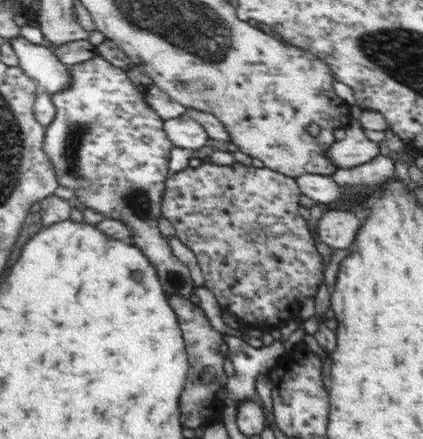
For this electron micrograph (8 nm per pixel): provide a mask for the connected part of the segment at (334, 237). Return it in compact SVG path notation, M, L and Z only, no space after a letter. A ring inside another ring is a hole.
M342 210L325 211L316 223L320 240L335 251L349 249L361 226L353 212Z

